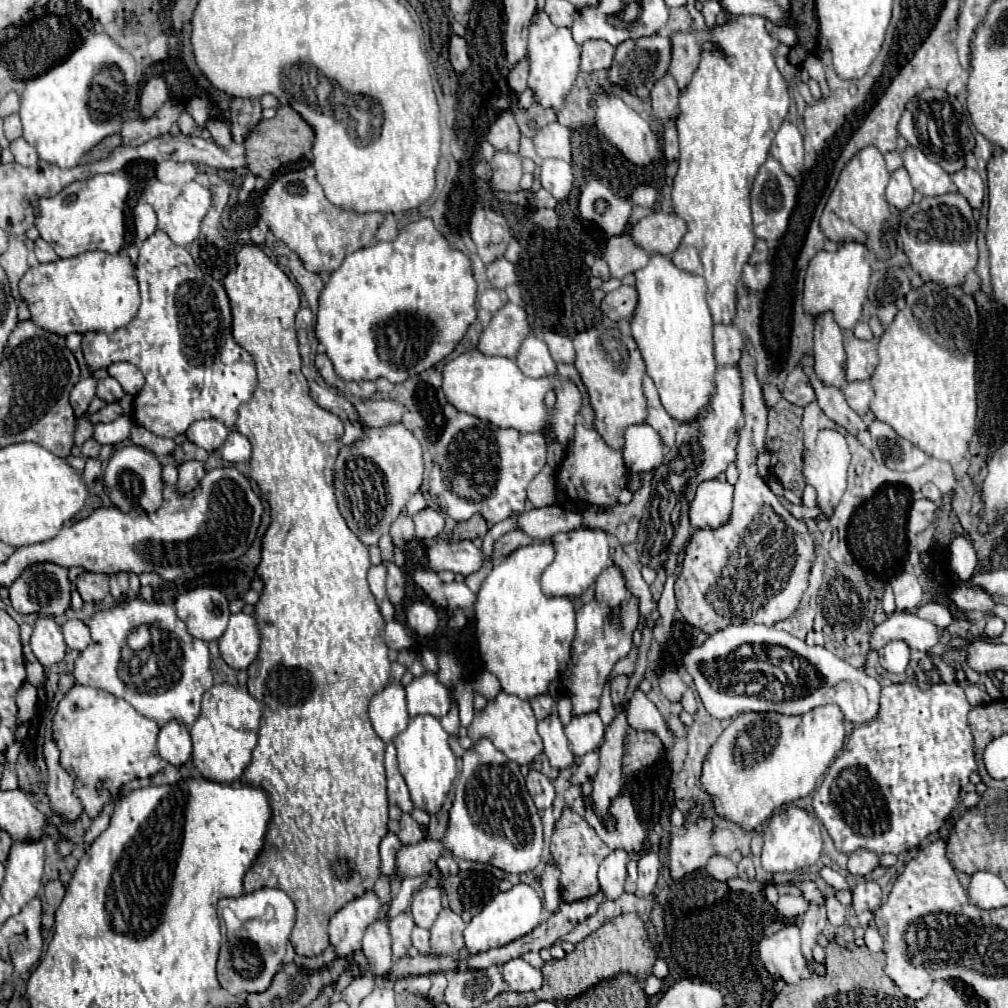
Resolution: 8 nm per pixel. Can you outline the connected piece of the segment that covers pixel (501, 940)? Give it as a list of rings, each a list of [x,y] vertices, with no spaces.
[[[517,884],[509,892],[499,892],[477,916],[473,916],[473,920],[469,920],[467,928],[463,930],[467,954],[487,952],[491,948],[505,946],[509,942],[529,934],[537,924],[541,924],[541,920],[543,920],[541,910],[543,910],[541,898],[527,884]]]

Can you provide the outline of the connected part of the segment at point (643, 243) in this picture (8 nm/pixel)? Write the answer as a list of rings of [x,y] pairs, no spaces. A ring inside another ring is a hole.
[[[653,212],[647,218],[641,218],[633,226],[631,238],[649,256],[653,256],[653,254],[671,256],[677,250],[685,230],[687,230],[687,226],[677,214]]]

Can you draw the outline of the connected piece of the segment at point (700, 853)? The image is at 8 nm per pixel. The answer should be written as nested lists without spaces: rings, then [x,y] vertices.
[[[699,808],[691,812],[691,818],[685,822],[685,828],[685,834],[671,836],[669,870],[673,880],[681,880],[685,874],[699,870],[715,854],[711,848],[713,824],[709,820],[699,818]]]

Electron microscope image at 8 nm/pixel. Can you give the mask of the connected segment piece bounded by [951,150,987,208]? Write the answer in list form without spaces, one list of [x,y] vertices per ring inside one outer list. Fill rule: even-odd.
[[[973,150],[965,155],[965,166],[957,172],[951,174],[953,184],[957,186],[957,192],[967,198],[967,202],[973,208],[981,208],[987,187],[987,178],[983,180],[981,174],[977,172],[979,164],[973,154]]]

